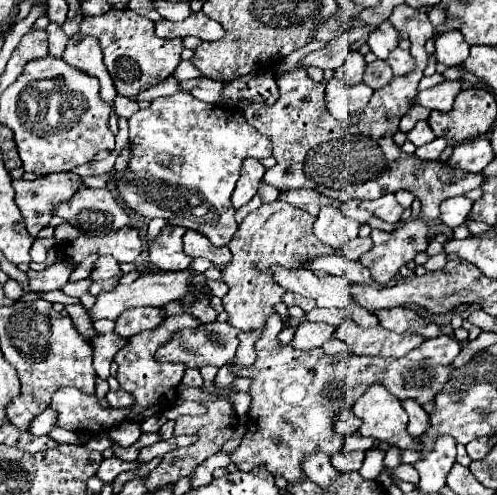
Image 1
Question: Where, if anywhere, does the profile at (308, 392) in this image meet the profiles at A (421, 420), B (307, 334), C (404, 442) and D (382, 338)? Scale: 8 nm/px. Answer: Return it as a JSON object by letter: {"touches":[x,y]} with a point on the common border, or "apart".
{"A":{"touches":[412,400]},"B":{"touches":[304,349]},"C":{"touches":[380,384]},"D":{"touches":[388,356]}}

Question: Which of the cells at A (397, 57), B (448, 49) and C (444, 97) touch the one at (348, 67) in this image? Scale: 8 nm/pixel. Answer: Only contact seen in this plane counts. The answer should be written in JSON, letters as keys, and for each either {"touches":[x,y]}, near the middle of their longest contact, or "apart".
{"A":"apart","B":"apart","C":"apart"}

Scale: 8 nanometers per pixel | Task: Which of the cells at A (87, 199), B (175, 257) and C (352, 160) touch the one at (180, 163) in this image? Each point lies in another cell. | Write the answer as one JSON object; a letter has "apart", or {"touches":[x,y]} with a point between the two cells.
{"A":{"touches":[125,205]},"B":{"touches":[179,226]},"C":{"touches":[258,130]}}

